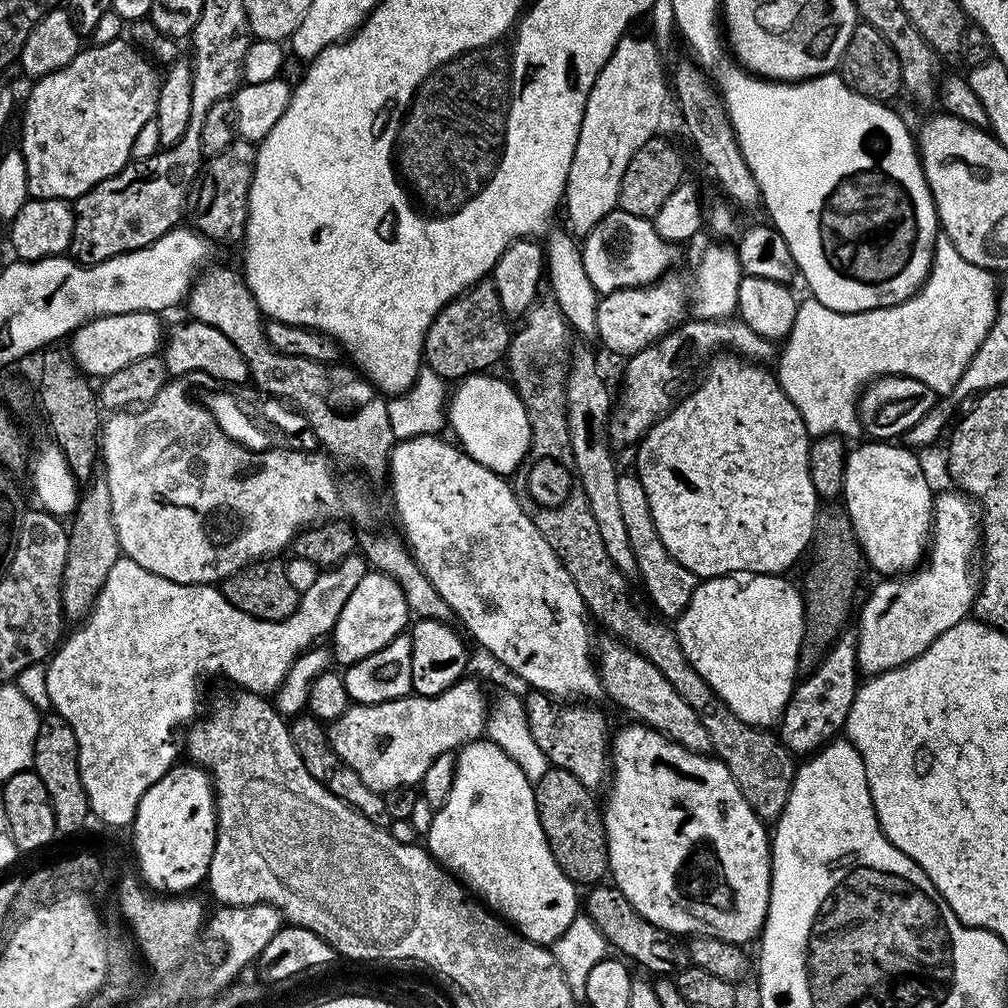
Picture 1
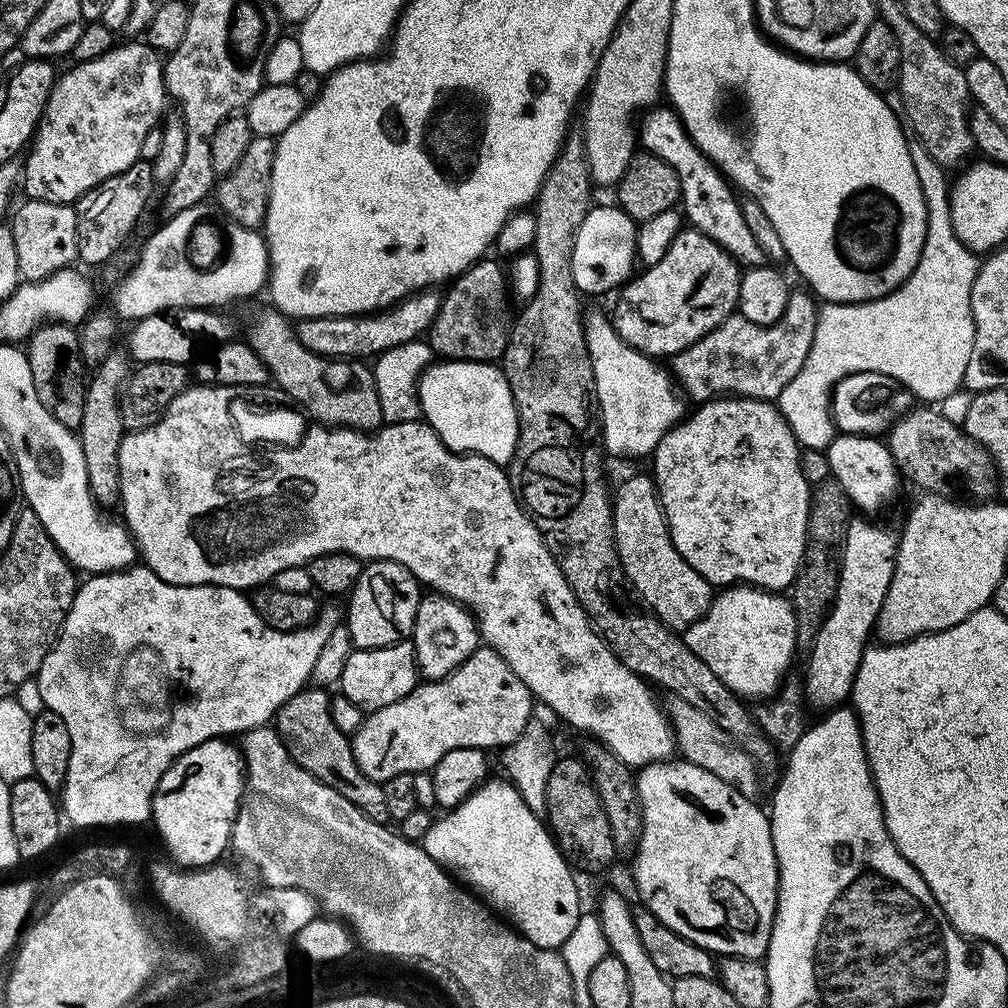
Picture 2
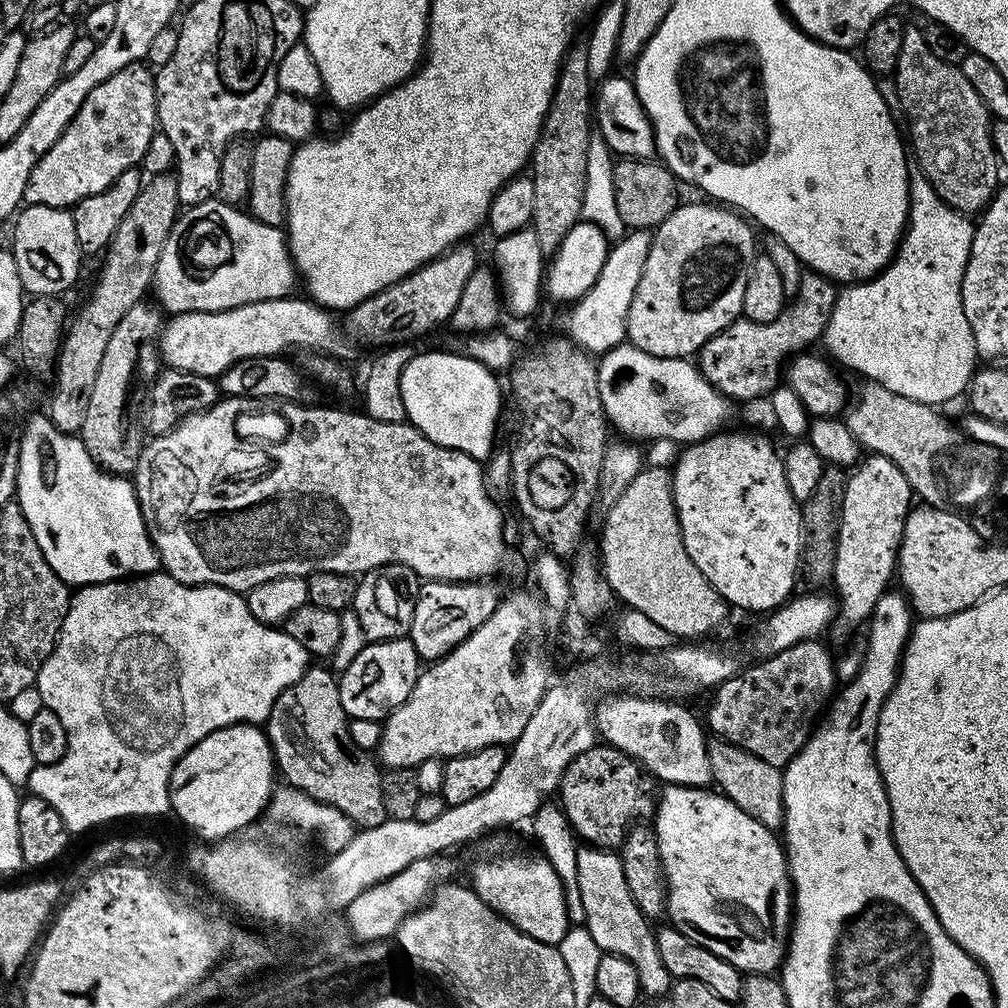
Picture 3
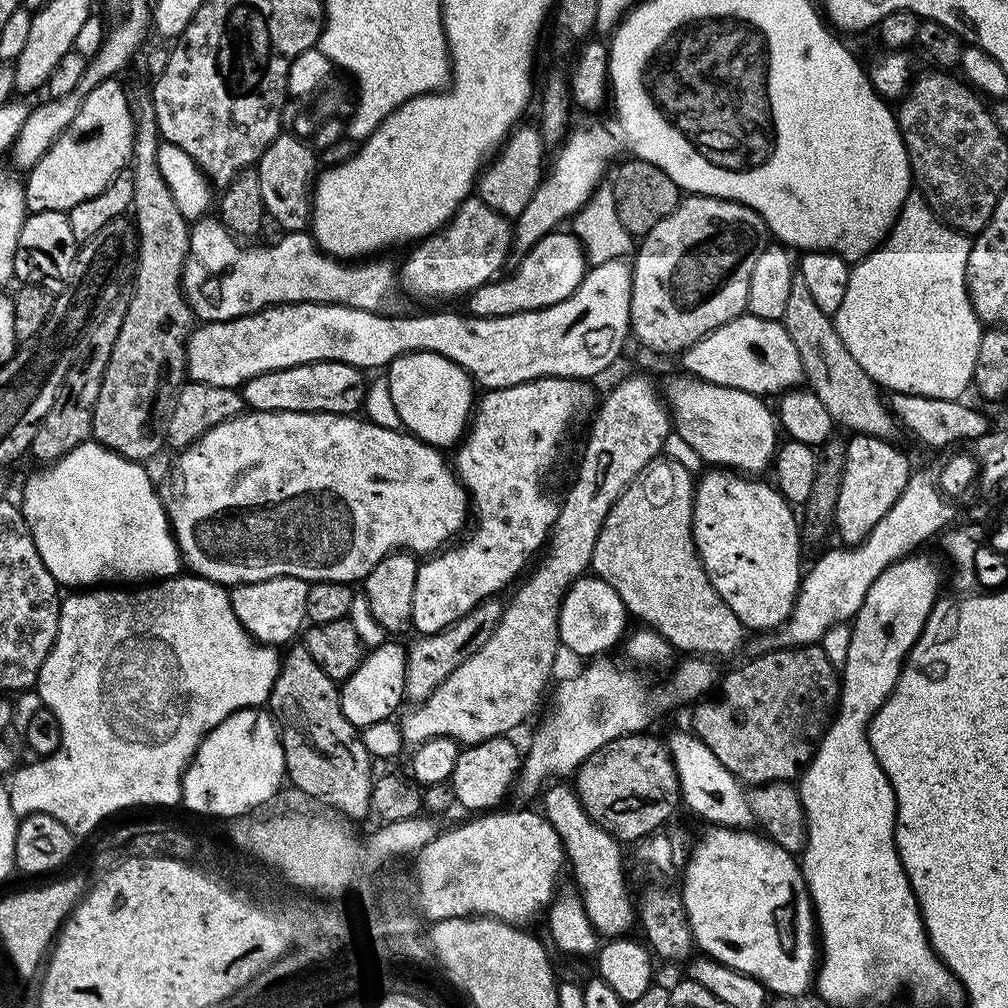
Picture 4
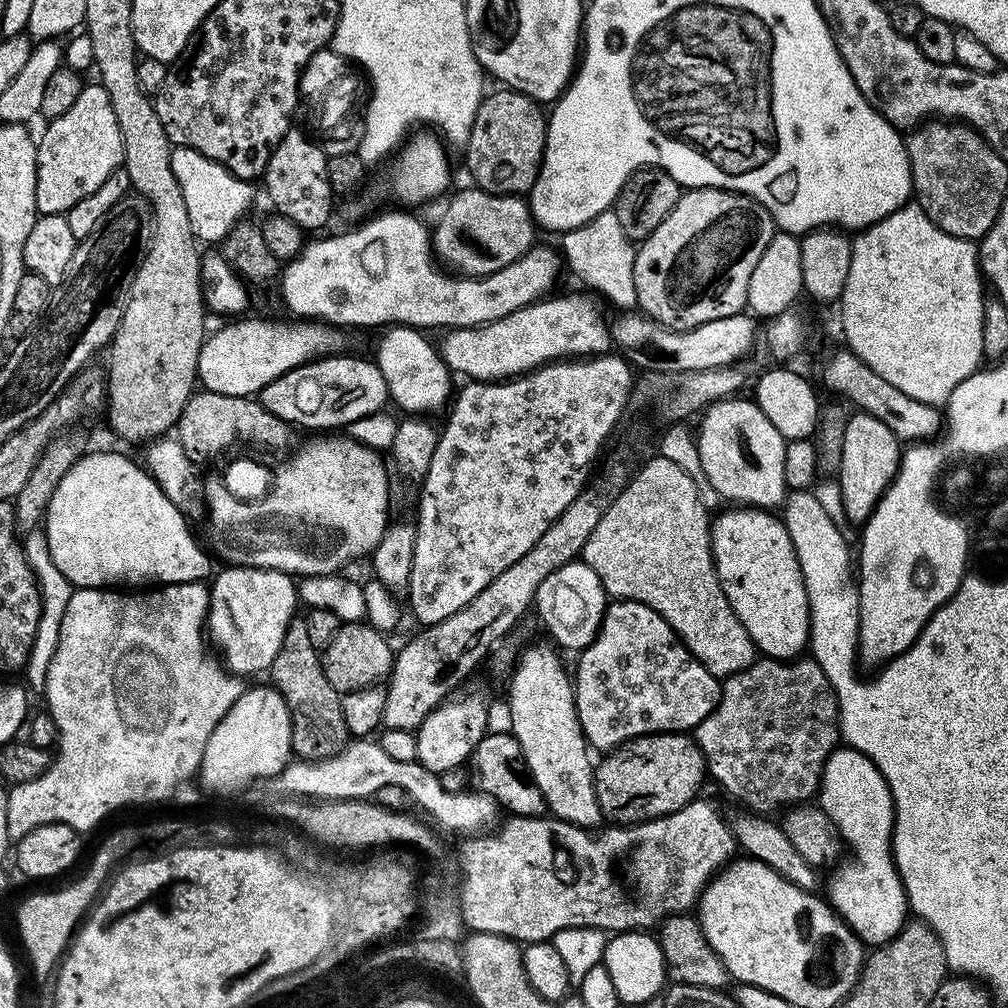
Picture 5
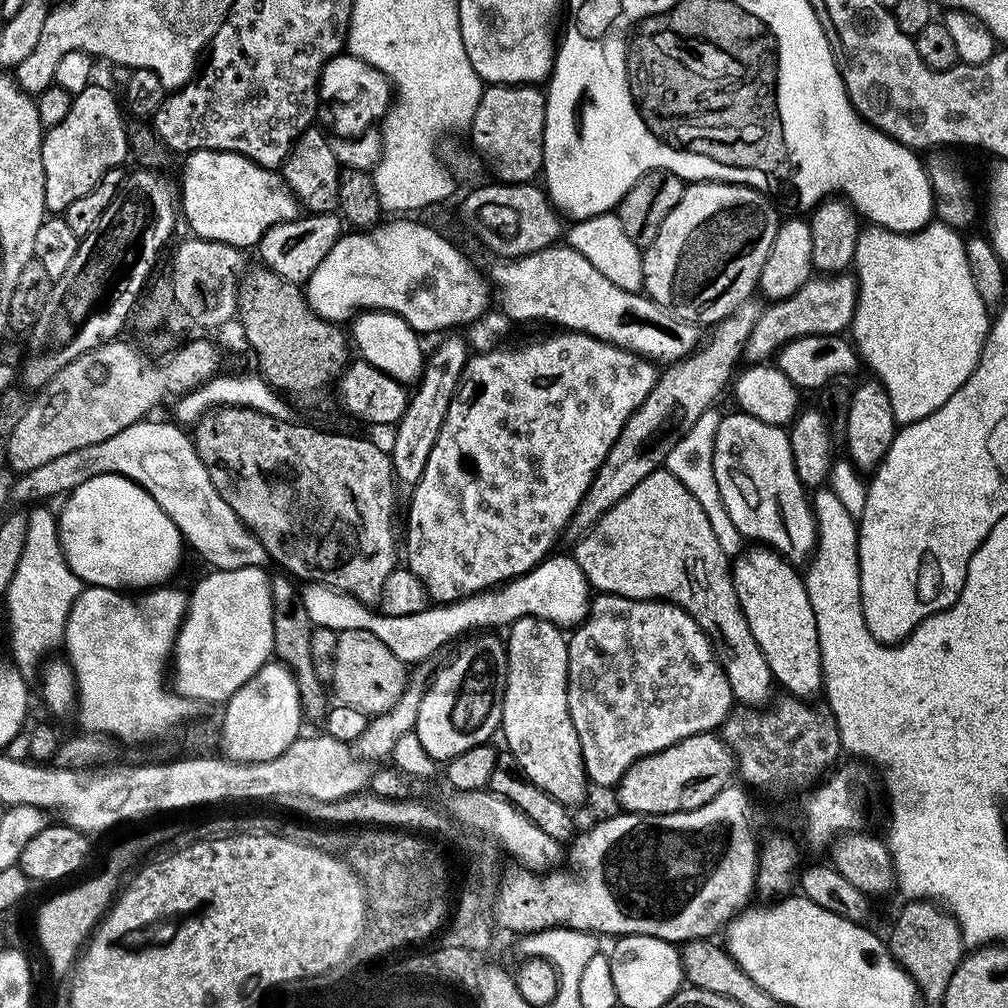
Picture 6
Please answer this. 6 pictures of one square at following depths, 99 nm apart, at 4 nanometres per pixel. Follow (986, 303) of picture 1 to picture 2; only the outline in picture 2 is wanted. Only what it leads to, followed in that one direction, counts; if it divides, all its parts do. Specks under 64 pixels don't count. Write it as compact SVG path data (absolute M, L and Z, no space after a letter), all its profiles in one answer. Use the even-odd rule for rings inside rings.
M901 119L900 129L904 131L904 137L910 150L910 162L914 162L914 170L918 173L918 186L922 186L922 198L926 204L926 240L922 246L922 254L918 258L918 266L914 266L910 278L906 278L906 282L902 282L896 291L886 294L882 298L858 302L857 304L829 304L824 302L819 305L820 317L818 318L817 329L814 330L814 340L813 345L810 346L810 352L806 355L806 360L803 362L802 368L798 370L794 378L792 378L785 389L782 390L778 399L778 407L782 418L786 418L786 422L794 434L794 438L800 443L801 449L804 450L810 448L823 449L825 447L824 420L826 424L826 405L829 403L832 395L832 387L842 378L846 378L849 372L877 372L878 374L886 374L890 378L898 381L899 384L903 384L905 388L909 388L917 401L934 402L930 400L944 400L947 396L954 395L956 391L961 391L964 375L966 374L966 362L970 362L970 350L974 350L974 318L970 310L970 290L974 286L974 278L976 277L976 269L978 267L977 253L971 252L958 238L958 234L954 234L954 226L950 218L950 202L948 201L950 180L949 177L944 177L947 176L946 170L938 162L934 162L934 158L930 158L926 146L922 146L922 142L918 138L918 134L914 131L914 126L909 120Z

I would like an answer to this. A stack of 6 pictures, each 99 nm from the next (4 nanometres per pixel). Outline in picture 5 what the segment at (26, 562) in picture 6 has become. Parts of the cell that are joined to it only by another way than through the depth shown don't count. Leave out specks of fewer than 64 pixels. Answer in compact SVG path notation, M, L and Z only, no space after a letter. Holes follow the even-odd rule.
M42 528L25 533L22 543L26 560L30 563L32 573L36 578L36 584L40 590L40 618L38 630L35 631L34 642L31 652L24 667L24 675L29 684L36 689L36 692L43 691L46 682L46 674L49 672L50 662L53 660L54 650L57 649L58 638L60 637L62 617L69 605L70 598L75 592L75 585L72 585L68 578L54 564L50 555L49 540Z

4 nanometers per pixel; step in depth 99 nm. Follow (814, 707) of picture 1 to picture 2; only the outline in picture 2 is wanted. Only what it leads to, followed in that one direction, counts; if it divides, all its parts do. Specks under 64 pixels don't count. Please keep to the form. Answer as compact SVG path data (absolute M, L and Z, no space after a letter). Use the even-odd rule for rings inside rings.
M849 519L844 535L836 597L811 648L807 649L808 665L802 671L805 701L819 710L841 707L851 697L862 654L870 646L868 635L873 635L886 590L890 590L890 578L894 578L897 533L884 524L875 524L872 521L875 519L856 519Z

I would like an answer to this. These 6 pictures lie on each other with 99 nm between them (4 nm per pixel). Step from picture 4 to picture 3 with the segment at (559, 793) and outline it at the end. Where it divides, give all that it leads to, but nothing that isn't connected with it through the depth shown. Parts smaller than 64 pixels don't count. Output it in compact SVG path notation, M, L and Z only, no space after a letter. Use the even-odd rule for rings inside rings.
M580 846L576 849L578 858L578 891L582 894L582 924L588 928L592 938L604 954L626 958L634 970L638 970L641 993L648 998L664 998L672 991L674 977L666 970L662 954L658 950L656 933L648 917L638 910L630 886L626 886L626 874L615 851L607 848Z

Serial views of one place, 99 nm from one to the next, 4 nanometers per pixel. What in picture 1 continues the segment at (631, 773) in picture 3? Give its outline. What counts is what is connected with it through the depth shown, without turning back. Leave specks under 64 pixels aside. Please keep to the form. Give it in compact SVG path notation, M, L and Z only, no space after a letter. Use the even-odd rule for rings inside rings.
M548 767L546 774L534 782L536 789L536 809L538 810L538 822L542 822L542 834L546 834L546 842L550 846L550 854L554 854L554 862L570 878L573 884L577 886L596 886L601 883L600 880L609 875L608 870L608 839L604 833L604 818L601 805L596 804L593 793L574 774L570 774L561 768Z

